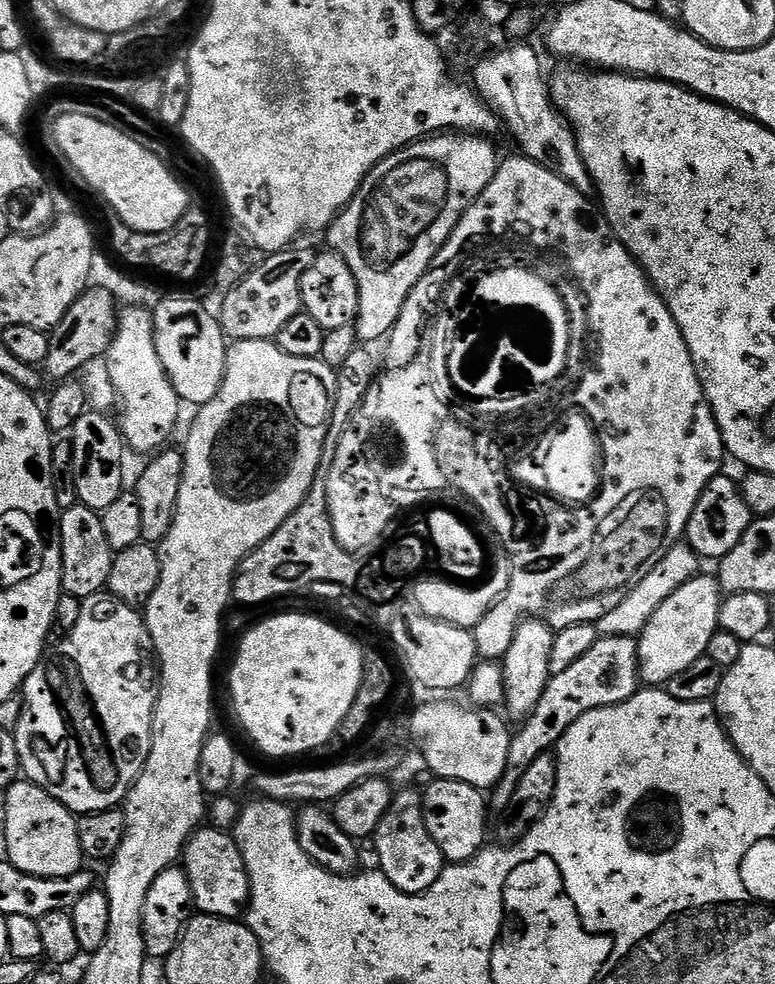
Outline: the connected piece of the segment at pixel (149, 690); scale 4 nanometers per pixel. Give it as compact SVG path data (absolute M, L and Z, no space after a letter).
M107 594L89 596L82 603L82 615L78 617L78 626L45 651L27 678L24 679L22 699L24 709L22 718L18 718L18 726L14 733L18 746L21 773L33 784L46 790L62 806L66 806L74 814L87 814L89 812L110 812L117 806L123 805L128 798L128 791L140 776L140 771L146 766L146 758L150 758L152 749L152 727L156 713L156 697L158 695L158 657L156 647L152 645L148 623L137 609L126 606L118 598Z

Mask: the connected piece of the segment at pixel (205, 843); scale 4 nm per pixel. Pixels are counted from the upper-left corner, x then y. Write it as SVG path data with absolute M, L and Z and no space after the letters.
M211 826L198 828L185 845L182 864L191 882L193 905L197 911L224 919L237 919L241 915L242 907L251 896L251 888L245 860L231 833Z

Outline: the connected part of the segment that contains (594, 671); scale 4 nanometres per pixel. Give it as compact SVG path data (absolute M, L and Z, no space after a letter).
M601 636L600 641L584 657L569 666L563 674L549 676L548 685L538 702L538 706L519 725L520 729L512 732L510 754L502 778L487 793L486 803L493 813L499 814L510 806L514 799L514 790L522 782L522 774L530 770L534 758L543 752L552 752L560 739L590 710L614 706L626 702L639 692L642 687L640 679L639 643L631 636Z

